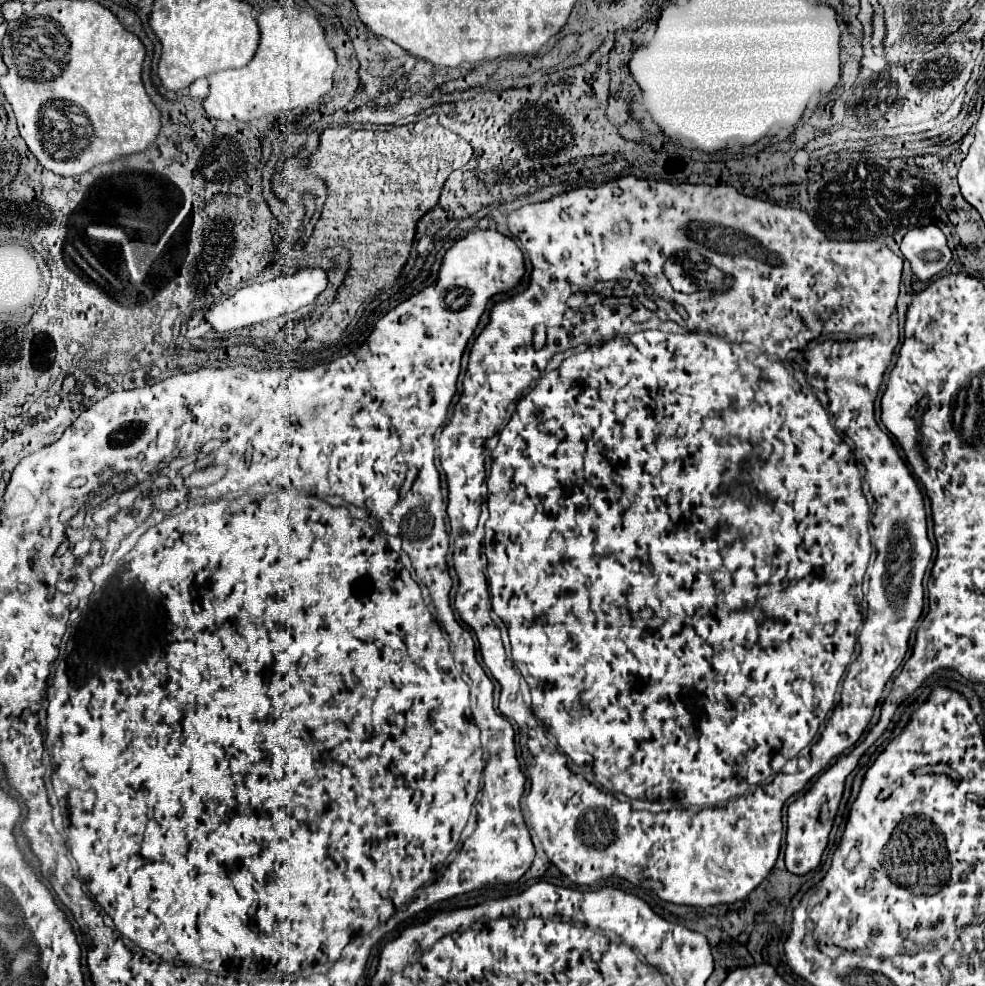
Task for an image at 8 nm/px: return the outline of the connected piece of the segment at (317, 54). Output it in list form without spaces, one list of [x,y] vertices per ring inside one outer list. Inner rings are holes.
[[[271,7],[265,9],[257,23],[261,27],[261,41],[255,57],[239,69],[225,69],[209,75],[209,97],[203,101],[203,107],[209,117],[221,121],[253,121],[271,113],[293,111],[297,107],[313,105],[333,87],[333,73],[337,69],[337,57],[327,45],[325,29],[319,19],[307,11],[297,11],[293,7]]]

